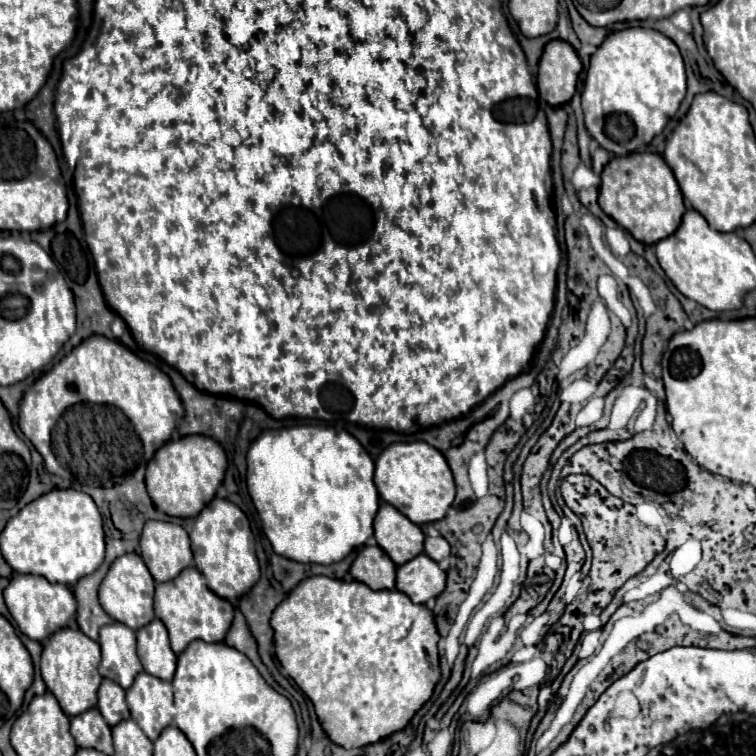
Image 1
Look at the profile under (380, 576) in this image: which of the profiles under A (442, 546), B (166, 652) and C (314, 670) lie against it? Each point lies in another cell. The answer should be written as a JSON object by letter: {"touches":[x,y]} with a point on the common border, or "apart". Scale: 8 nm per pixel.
{"A":"apart","B":"apart","C":{"touches":[368,585]}}

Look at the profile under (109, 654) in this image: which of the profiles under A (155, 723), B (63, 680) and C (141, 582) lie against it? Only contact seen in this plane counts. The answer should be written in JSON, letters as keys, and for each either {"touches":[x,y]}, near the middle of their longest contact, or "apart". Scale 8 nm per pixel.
{"A":{"touches":[133,680]},"B":{"touches":[100,660]},"C":{"touches":[125,624]}}

